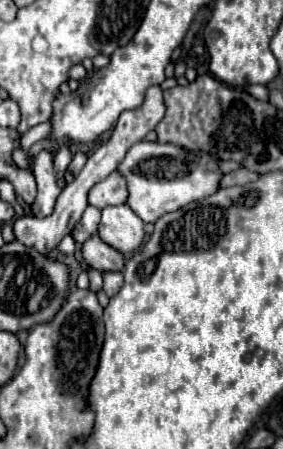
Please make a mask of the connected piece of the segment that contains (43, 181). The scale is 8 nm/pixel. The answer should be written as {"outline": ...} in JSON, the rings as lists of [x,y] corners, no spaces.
{"outline":[[[40,151],[38,153],[38,157],[34,161],[34,167],[32,167],[32,173],[34,173],[36,183],[38,183],[38,197],[34,201],[32,213],[34,215],[50,215],[52,209],[54,209],[56,197],[62,191],[56,185],[56,177],[54,177],[50,153],[46,153],[46,151]]]}

